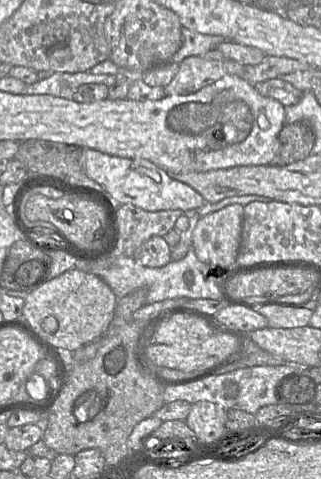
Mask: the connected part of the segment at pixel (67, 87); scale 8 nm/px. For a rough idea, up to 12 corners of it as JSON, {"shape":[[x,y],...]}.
{"shape":[[54,72],[27,85],[24,95],[72,99],[87,83],[110,87],[116,76]]}

